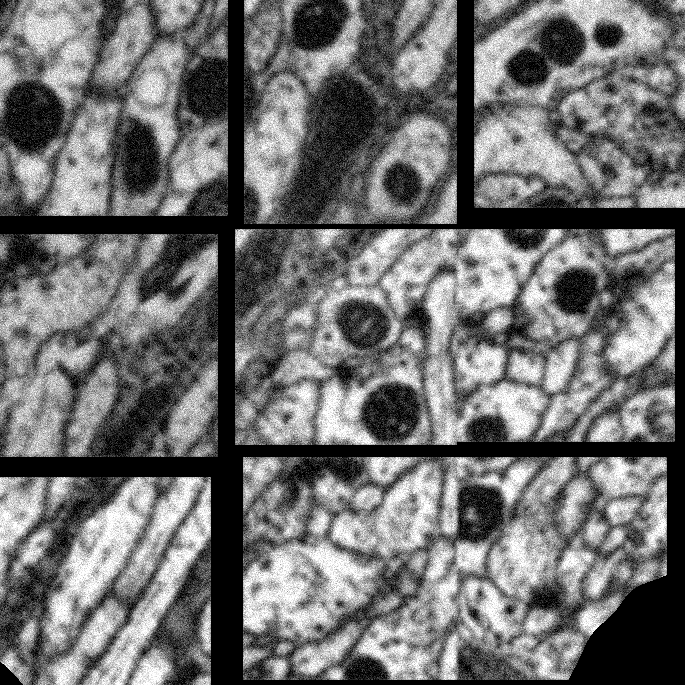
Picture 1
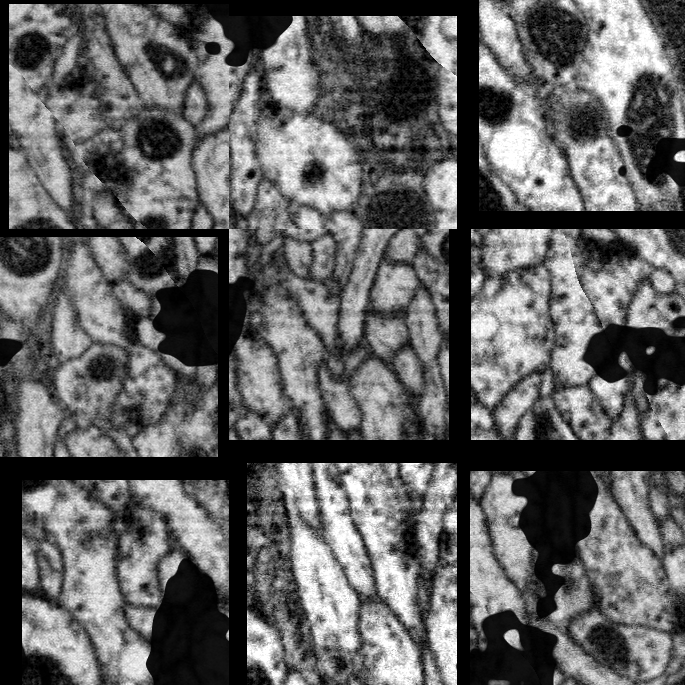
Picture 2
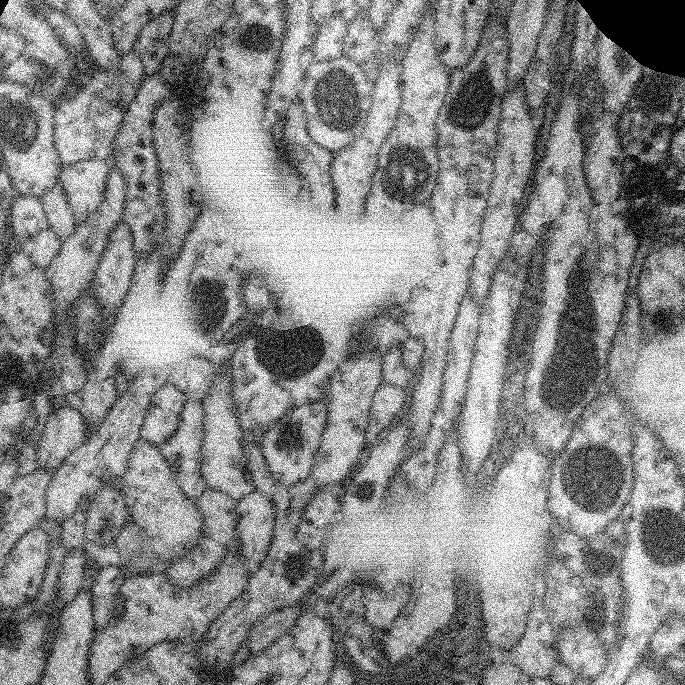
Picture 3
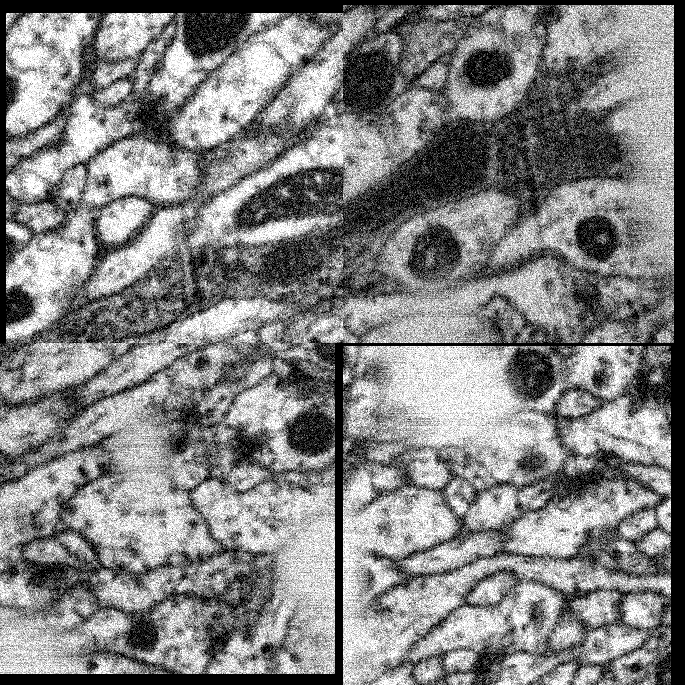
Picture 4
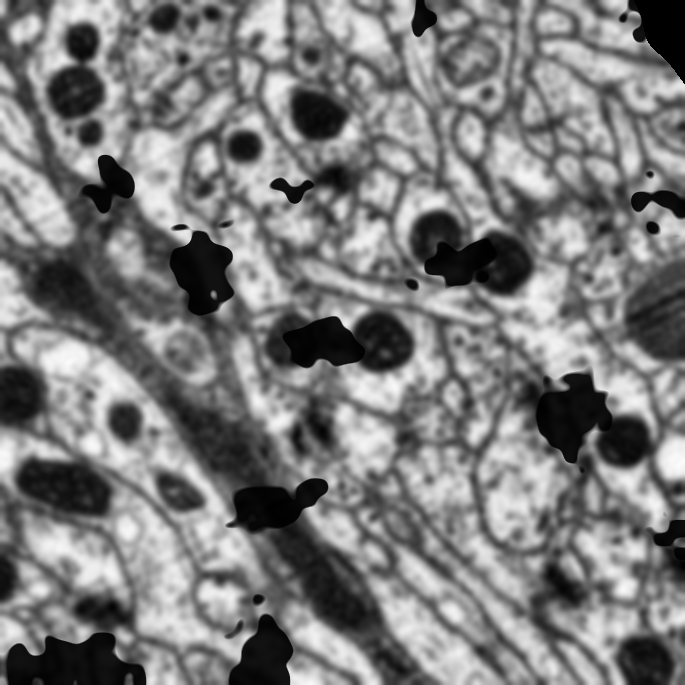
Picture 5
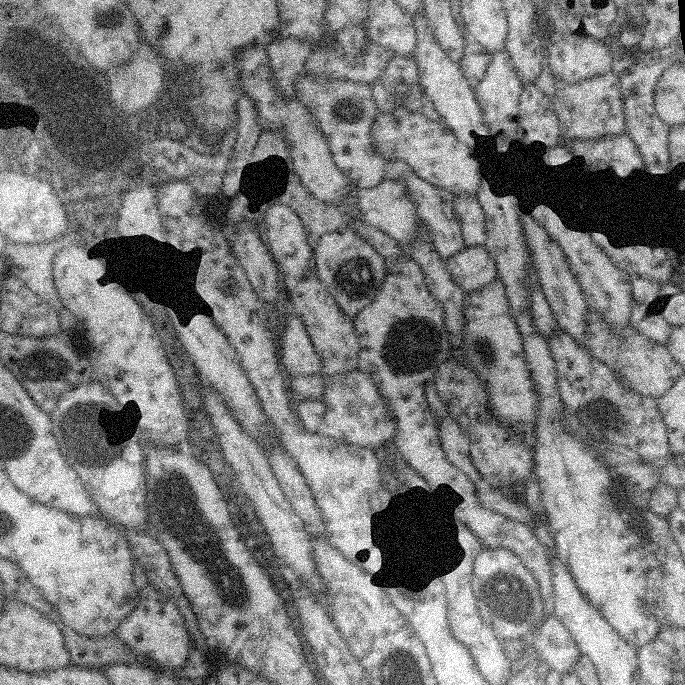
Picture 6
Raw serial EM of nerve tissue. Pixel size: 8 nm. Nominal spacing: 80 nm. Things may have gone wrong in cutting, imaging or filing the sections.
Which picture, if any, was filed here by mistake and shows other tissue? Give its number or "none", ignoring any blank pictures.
none

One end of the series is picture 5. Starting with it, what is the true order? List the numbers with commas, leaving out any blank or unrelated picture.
5, 1, 4, 2, 6, 3

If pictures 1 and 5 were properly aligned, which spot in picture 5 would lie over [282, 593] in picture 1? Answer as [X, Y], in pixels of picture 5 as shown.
[517, 498]

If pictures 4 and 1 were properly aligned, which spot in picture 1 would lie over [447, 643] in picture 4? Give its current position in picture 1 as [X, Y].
[594, 504]

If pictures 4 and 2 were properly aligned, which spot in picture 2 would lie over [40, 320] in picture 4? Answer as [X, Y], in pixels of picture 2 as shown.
[271, 662]

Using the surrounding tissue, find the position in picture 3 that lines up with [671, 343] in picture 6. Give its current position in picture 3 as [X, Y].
[54, 194]

